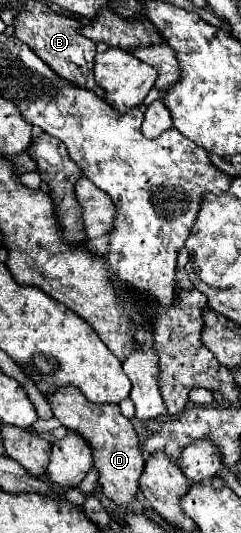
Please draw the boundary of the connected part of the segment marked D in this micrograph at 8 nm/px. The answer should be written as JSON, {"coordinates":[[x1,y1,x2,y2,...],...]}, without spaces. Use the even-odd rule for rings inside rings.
{"coordinates":[[72,385,56,389,56,393,46,397,46,401,50,403,54,417,66,429,78,431,80,437,84,437,86,443,90,445,94,467,100,473,98,481,100,481,102,493,116,503,134,501,136,493,138,493,138,479,144,469,144,457,138,449,138,435,136,435,130,419,126,419,122,415,120,407,114,403,104,403,104,405,88,403,86,397]]}

